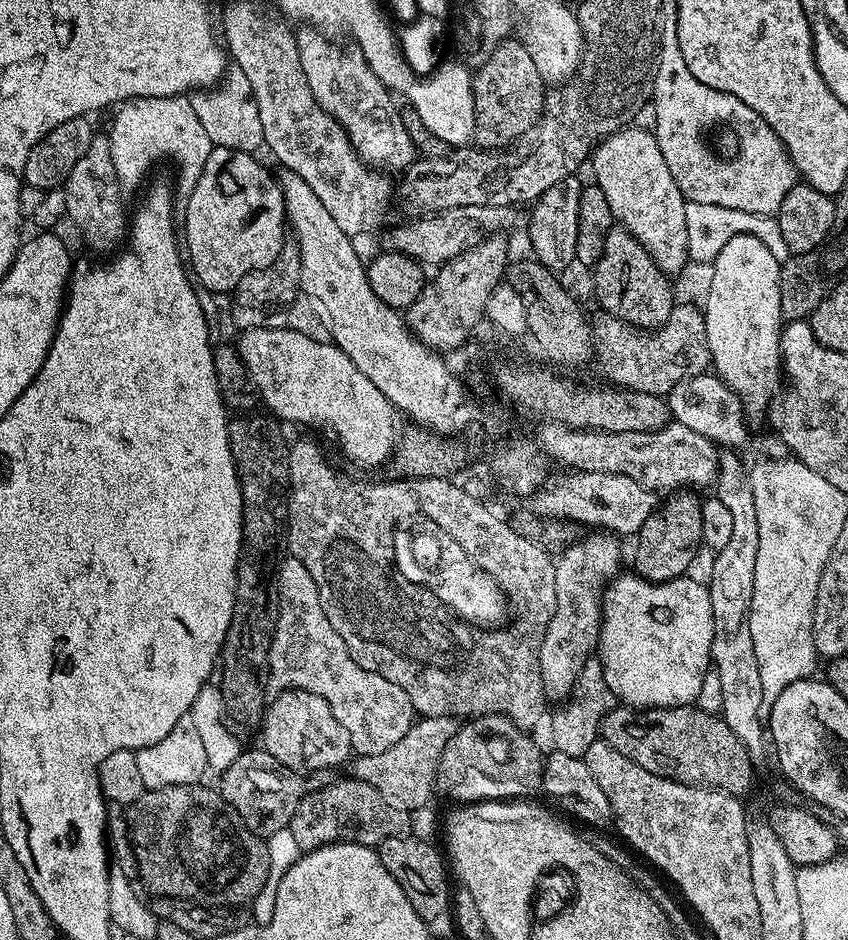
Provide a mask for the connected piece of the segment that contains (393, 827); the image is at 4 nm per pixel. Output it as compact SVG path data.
M345 778L325 783L323 788L309 791L298 802L298 810L294 810L294 818L290 825L294 834L294 842L304 852L312 852L327 844L339 844L348 841L354 844L378 846L386 838L401 835L405 817L374 786L366 786L366 782Z

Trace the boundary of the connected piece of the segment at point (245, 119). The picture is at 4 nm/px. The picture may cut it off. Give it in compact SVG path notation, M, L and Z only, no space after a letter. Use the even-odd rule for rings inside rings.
M235 63L229 65L220 84L207 90L198 90L191 95L194 111L210 137L213 147L238 149L255 153L257 147L264 144L262 120L259 117L257 103L253 98L253 87L247 81L242 68Z

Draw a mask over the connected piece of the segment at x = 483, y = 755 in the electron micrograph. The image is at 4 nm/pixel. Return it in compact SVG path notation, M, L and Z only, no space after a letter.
M498 714L465 719L442 750L436 792L448 800L504 800L507 796L539 793L544 786L546 756L528 736L525 729Z

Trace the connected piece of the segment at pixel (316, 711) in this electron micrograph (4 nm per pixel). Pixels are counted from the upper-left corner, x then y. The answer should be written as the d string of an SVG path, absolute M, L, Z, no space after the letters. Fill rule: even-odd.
M290 688L279 693L276 701L269 703L264 710L262 747L282 766L303 773L305 770L329 770L339 764L347 765L353 755L350 734L346 734L346 726L334 718L326 698L313 692L303 692Z

